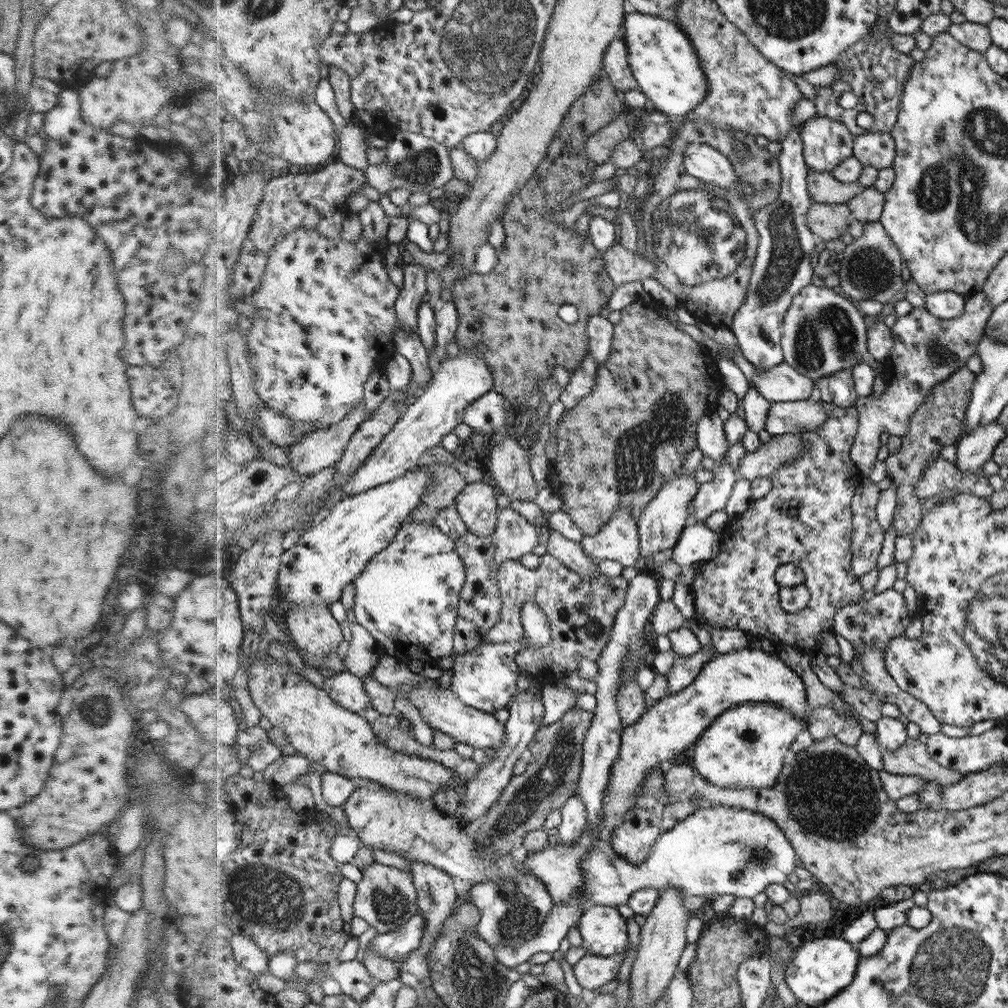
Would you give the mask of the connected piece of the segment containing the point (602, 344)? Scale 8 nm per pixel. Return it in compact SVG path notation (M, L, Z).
M595 314L587 319L590 354L597 360L599 369L609 360L614 325L607 318Z

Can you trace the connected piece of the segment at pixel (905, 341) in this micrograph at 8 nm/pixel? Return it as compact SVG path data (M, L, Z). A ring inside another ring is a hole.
M978 290L967 295L965 312L953 320L936 318L924 307L914 307L908 314L897 318L891 328L894 344L885 373L889 380L888 387L880 397L858 398L855 403L859 412L859 434L856 435L851 455L852 462L856 463L865 478L869 477L877 462L881 434L902 438L908 433L913 414L923 405L933 387L954 371L966 367L968 358L977 352L984 327L993 312L994 306L985 292Z

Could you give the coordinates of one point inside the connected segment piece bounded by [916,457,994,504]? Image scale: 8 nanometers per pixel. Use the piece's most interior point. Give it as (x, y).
(940, 477)

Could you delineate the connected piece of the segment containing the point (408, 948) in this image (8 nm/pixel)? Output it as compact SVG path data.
M420 910L420 913L412 918L412 921L408 922L408 925L405 925L403 929L379 934L372 941L372 949L378 955L394 962L404 958L404 956L410 956L422 948L426 926L428 926L428 921Z

